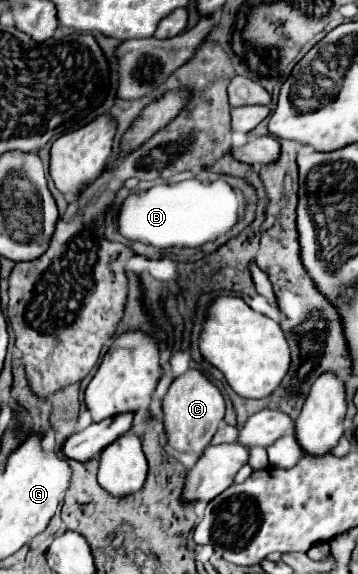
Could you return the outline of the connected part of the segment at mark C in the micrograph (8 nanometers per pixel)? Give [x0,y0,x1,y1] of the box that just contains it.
[162,369,224,453]

